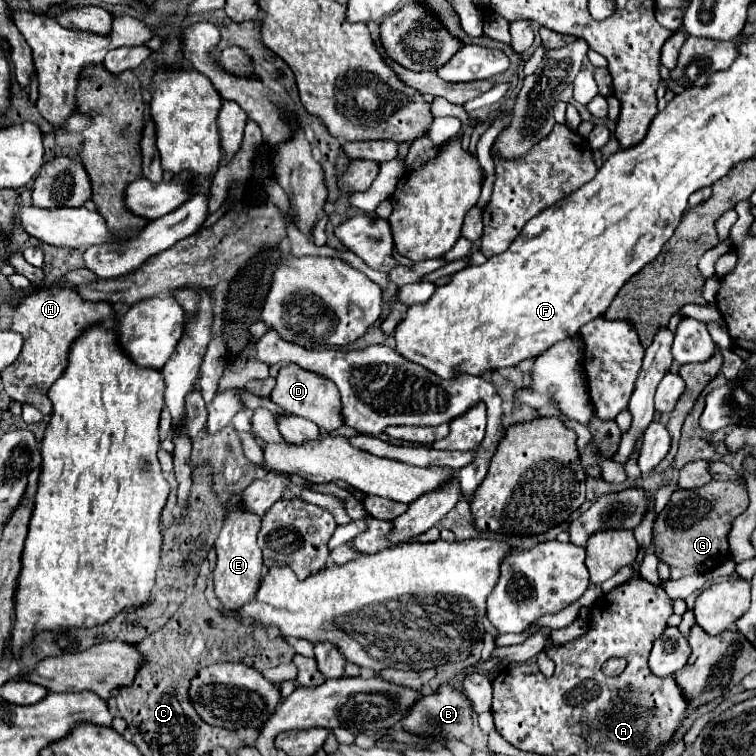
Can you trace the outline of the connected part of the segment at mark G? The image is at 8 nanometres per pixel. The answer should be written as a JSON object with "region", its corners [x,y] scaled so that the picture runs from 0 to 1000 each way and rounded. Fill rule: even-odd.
{"region":[[[984,634],[976,639],[966,636],[939,636],[923,647],[894,647],[886,665],[868,681],[862,697],[865,731],[873,745],[886,750],[886,766],[899,766],[902,761],[937,758],[966,739],[963,708],[968,689],[981,681],[989,671]]]}

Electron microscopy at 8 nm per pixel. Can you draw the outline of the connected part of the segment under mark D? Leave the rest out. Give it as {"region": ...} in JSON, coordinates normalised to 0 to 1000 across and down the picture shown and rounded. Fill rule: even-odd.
{"region":[[[376,483],[368,491],[365,499],[365,512],[357,520],[357,528],[368,533],[373,541],[378,541],[386,549],[410,554],[421,560],[426,570],[437,570],[437,565],[450,565],[452,562],[452,549],[450,549],[450,522],[442,507],[434,501],[426,501],[423,496],[415,496],[413,491],[405,491],[394,483]]]}

